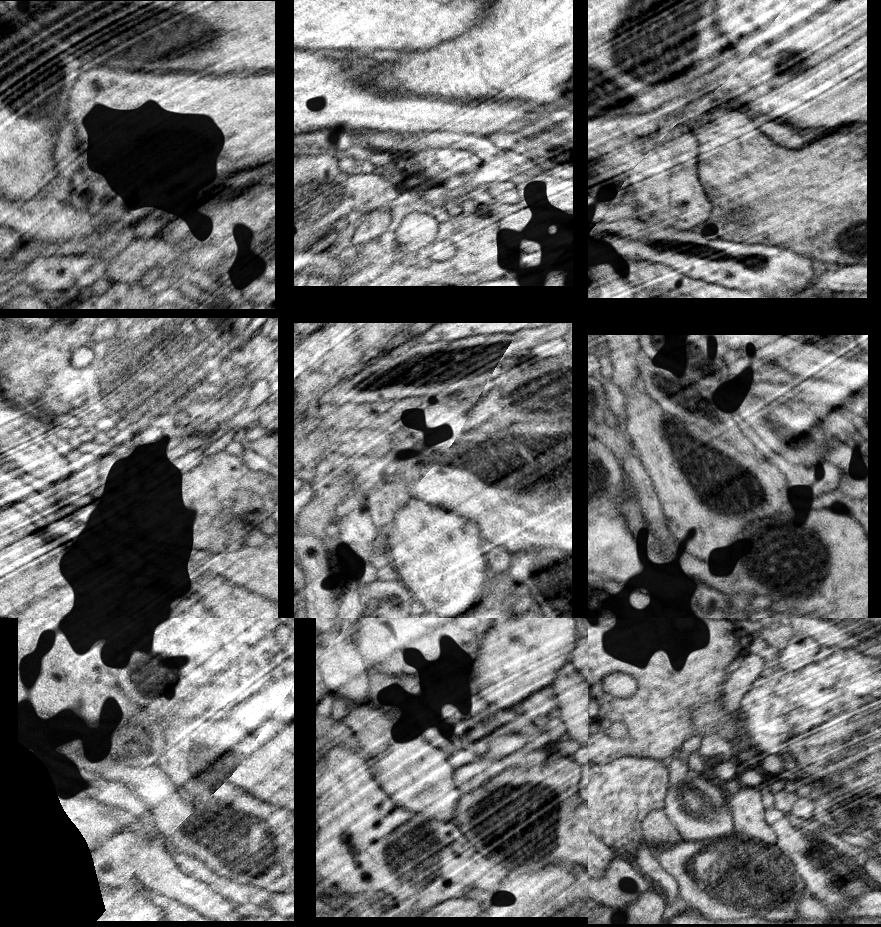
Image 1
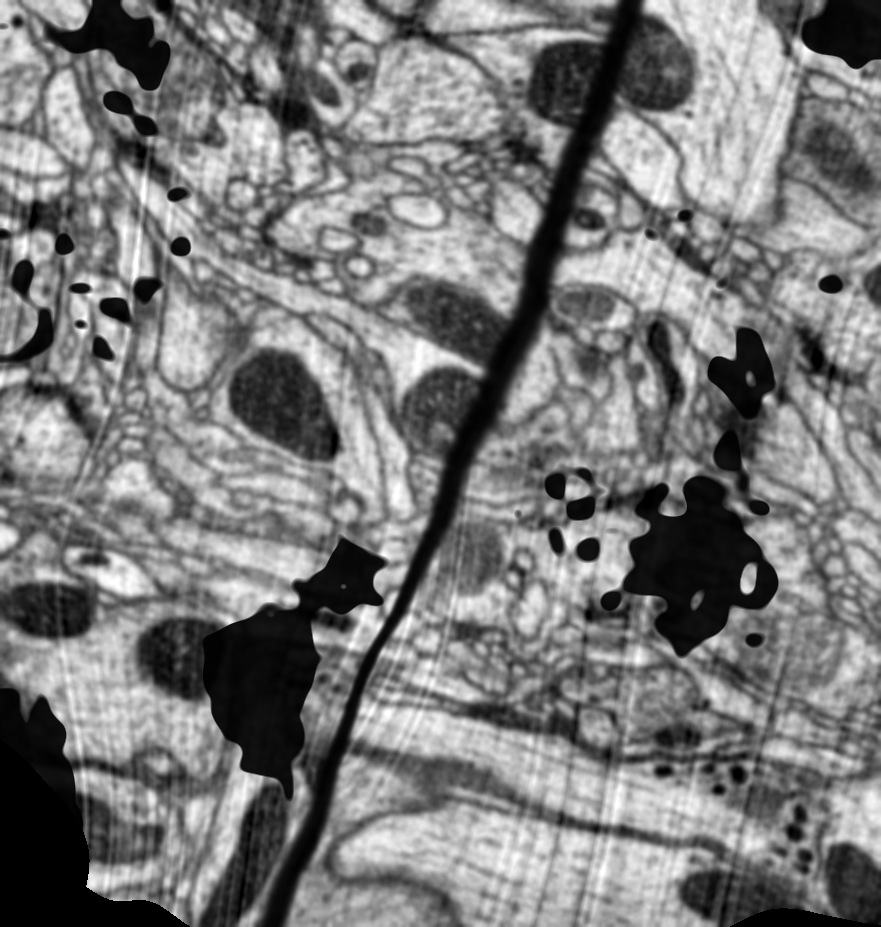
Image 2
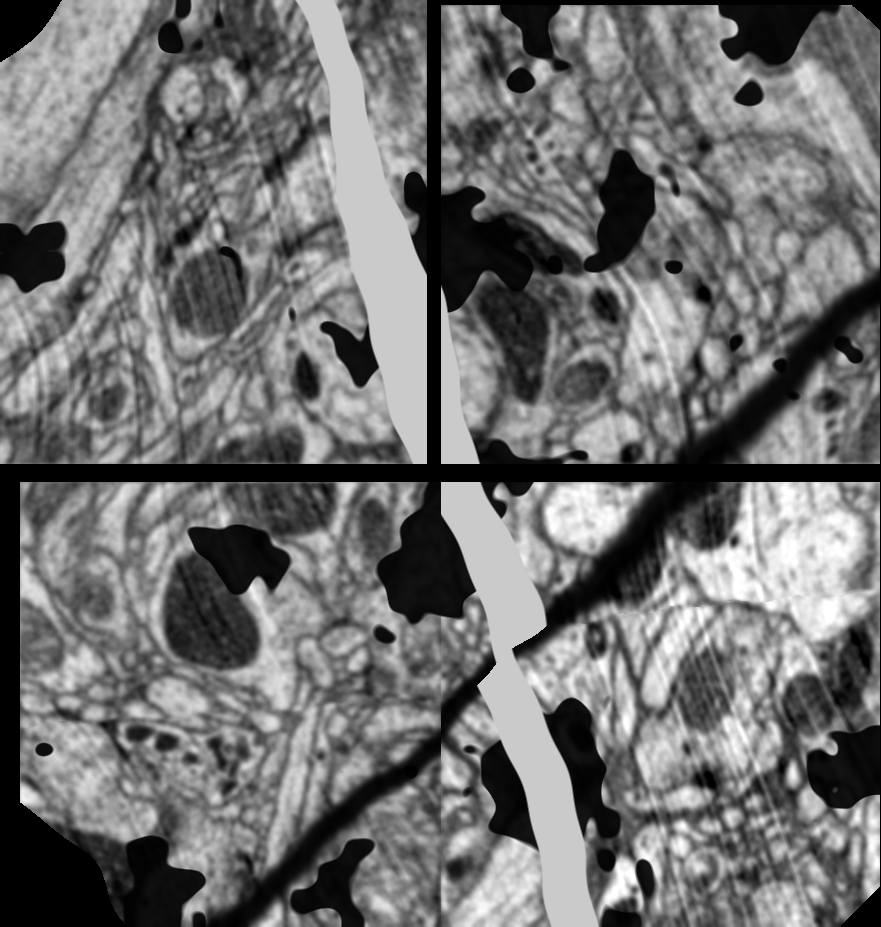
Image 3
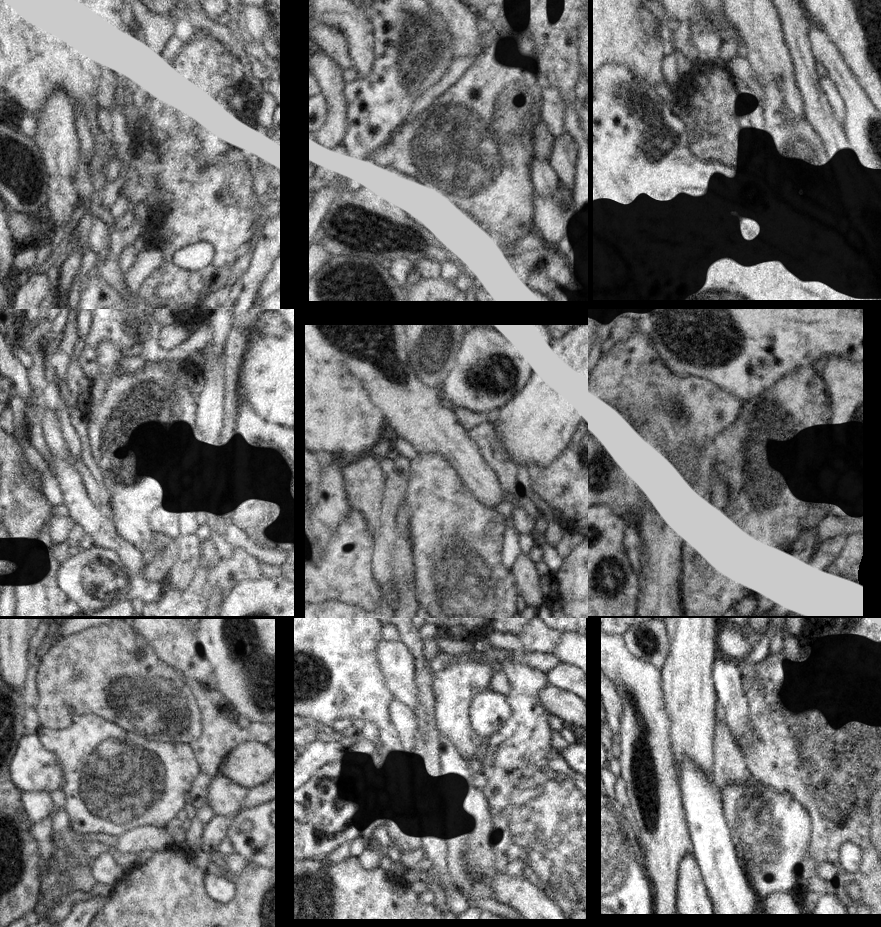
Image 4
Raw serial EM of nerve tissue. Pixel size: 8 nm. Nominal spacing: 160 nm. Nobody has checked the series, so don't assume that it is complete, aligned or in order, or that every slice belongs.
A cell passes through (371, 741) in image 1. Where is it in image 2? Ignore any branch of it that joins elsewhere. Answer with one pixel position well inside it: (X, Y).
(708, 229)

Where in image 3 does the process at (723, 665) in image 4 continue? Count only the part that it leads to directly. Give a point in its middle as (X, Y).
(623, 901)

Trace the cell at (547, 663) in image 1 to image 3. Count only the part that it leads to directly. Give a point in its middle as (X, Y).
(591, 518)

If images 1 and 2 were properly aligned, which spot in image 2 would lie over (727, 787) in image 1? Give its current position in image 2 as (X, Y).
(275, 77)

